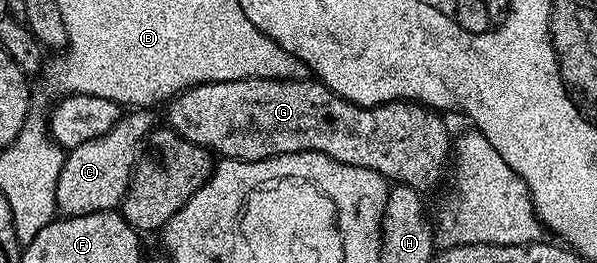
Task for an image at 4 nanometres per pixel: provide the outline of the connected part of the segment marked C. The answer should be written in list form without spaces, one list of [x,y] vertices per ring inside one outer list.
[[[151,109],[131,111],[127,111],[104,135],[88,140],[66,154],[56,186],[57,211],[61,215],[91,215],[92,212],[114,210],[121,205],[138,159],[136,142],[147,139],[156,126]]]

